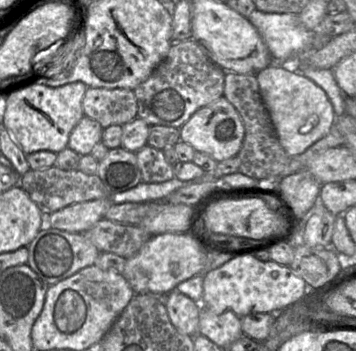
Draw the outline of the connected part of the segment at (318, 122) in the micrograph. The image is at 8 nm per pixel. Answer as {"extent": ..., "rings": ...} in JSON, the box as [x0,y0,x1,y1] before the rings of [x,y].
{"extent":[256,63,336,156],"rings":[[[271,63],[256,73],[262,101],[280,145],[289,156],[304,152],[330,130],[336,115],[324,90],[304,76],[293,63]]]}

